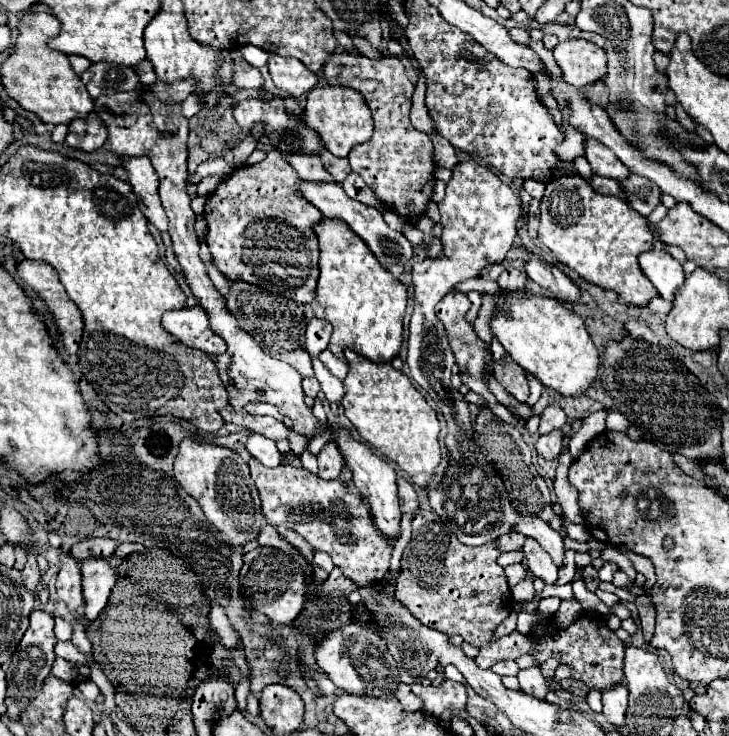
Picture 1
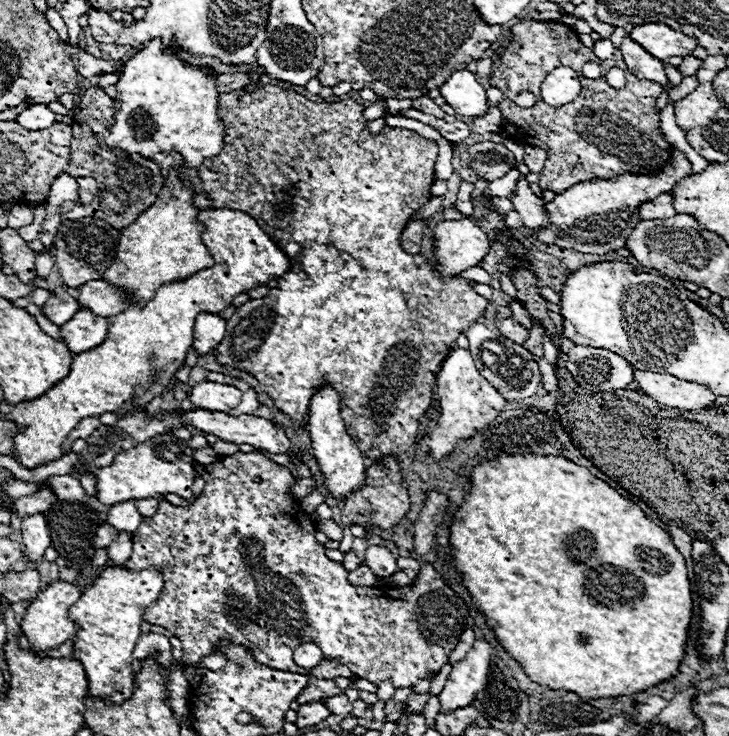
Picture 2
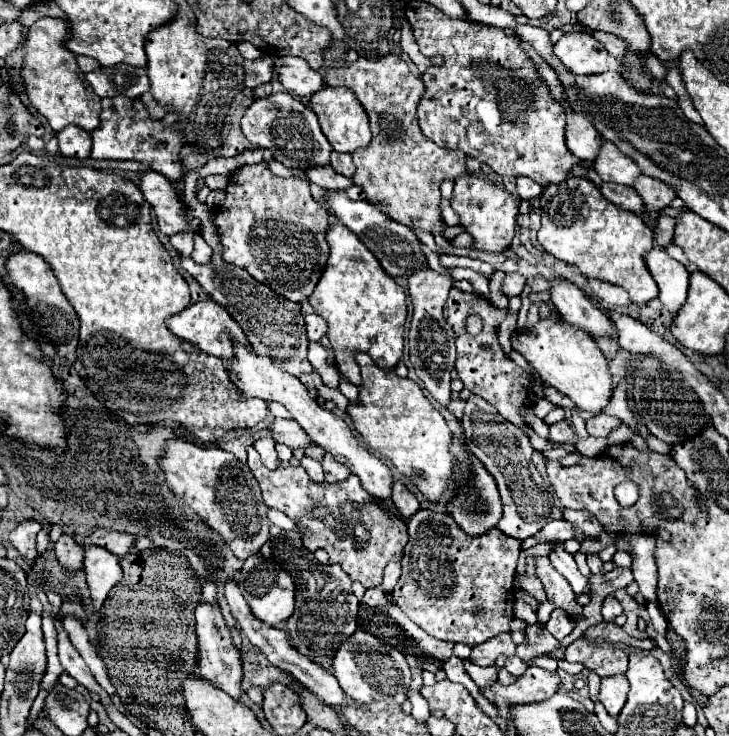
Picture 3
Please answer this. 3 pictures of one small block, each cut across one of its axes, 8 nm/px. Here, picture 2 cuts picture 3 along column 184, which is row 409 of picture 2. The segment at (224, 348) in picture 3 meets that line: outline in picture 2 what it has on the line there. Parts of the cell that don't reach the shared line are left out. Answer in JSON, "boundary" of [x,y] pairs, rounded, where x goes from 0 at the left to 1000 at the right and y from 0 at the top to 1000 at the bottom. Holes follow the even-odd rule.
{"boundary":[[[444,522],[431,533],[422,554],[425,554],[422,587],[425,587],[425,595],[428,595],[431,622],[436,628],[439,641],[444,644],[444,658],[453,666],[455,674],[475,677],[483,666],[488,666],[499,658],[502,633],[499,633],[497,614],[488,609],[488,601],[477,592],[475,576],[466,565],[466,538],[453,522]]]}

